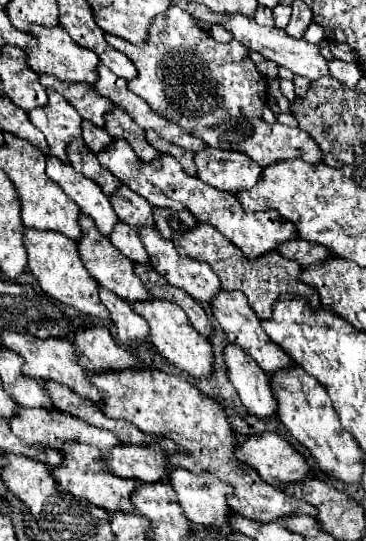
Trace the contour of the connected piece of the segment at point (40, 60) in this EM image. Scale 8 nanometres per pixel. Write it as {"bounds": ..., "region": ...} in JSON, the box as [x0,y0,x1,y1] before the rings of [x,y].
{"bounds":[25,26,99,84],"region":[[[31,26],[29,32],[39,42],[33,48],[25,48],[27,64],[29,64],[31,70],[53,74],[53,76],[57,76],[63,82],[87,82],[87,84],[95,84],[95,80],[97,80],[95,66],[99,64],[99,58],[97,58],[97,54],[93,54],[93,50],[77,46],[61,26],[55,26],[55,28]]]}

